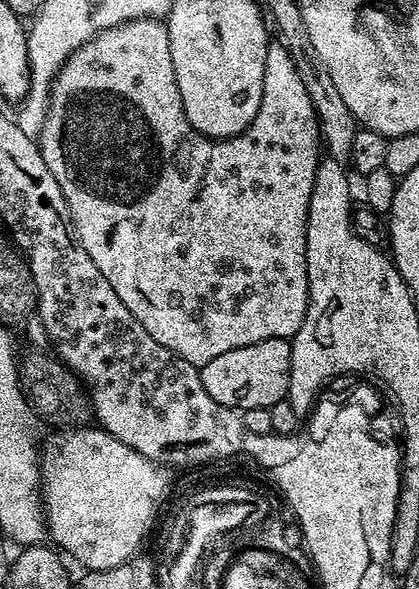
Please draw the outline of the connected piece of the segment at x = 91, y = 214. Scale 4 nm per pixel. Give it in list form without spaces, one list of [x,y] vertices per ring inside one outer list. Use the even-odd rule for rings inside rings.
[[[133,18],[128,22],[122,22],[113,28],[101,31],[100,34],[90,38],[84,46],[74,50],[65,60],[62,68],[52,78],[51,95],[47,105],[45,124],[41,128],[37,141],[41,156],[45,156],[45,164],[49,164],[49,172],[53,172],[53,180],[57,180],[57,184],[61,184],[61,192],[65,196],[65,204],[71,213],[72,231],[79,246],[85,248],[89,260],[93,260],[93,264],[97,264],[97,269],[101,271],[101,276],[105,276],[105,280],[109,280],[109,285],[113,287],[113,292],[117,292],[117,296],[121,296],[121,304],[125,304],[125,308],[129,308],[129,312],[133,312],[133,316],[141,324],[141,328],[145,328],[145,332],[149,332],[149,336],[153,336],[153,340],[157,340],[157,344],[161,344],[161,348],[181,356],[181,360],[189,360],[189,364],[202,368],[205,364],[209,364],[209,360],[221,356],[221,352],[233,352],[233,348],[257,344],[261,340],[269,340],[270,338],[285,338],[290,340],[295,337],[295,333],[301,328],[301,324],[305,320],[307,305],[309,304],[309,284],[307,283],[307,272],[305,269],[305,215],[307,212],[307,199],[305,197],[305,178],[303,182],[303,145],[307,142],[307,133],[310,130],[312,133],[314,112],[313,100],[309,100],[309,92],[305,92],[305,84],[301,84],[301,76],[297,72],[297,64],[293,64],[293,56],[289,56],[289,52],[283,47],[282,41],[275,40],[268,45],[267,55],[265,56],[265,80],[263,81],[261,108],[257,108],[257,116],[253,116],[249,126],[237,136],[218,140],[206,138],[204,134],[193,129],[185,116],[185,108],[181,104],[181,92],[177,92],[177,76],[173,76],[173,52],[169,52],[169,32],[166,25],[157,18]]]

